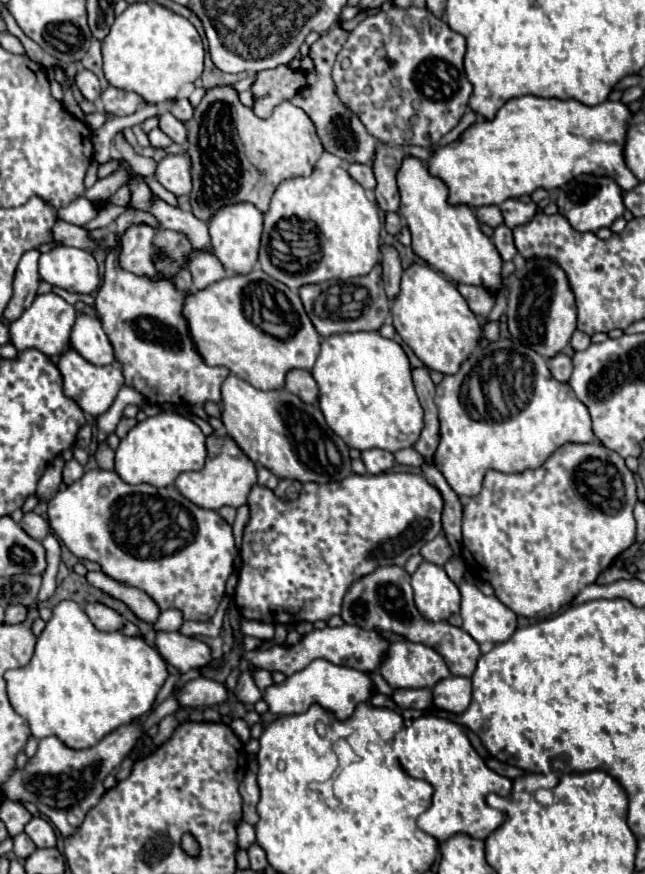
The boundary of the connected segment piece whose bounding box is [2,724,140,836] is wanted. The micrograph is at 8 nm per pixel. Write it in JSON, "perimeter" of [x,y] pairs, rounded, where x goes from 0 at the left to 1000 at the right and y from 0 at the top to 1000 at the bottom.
{"perimeter":[[[214,828],[186,831],[183,835],[171,838],[158,849],[152,849],[146,856],[133,856],[133,858],[105,856],[87,842],[65,844],[59,849],[56,863],[40,872],[40,876],[22,879],[16,890],[3,897],[3,908],[9,915],[19,918],[56,920],[56,924],[81,938],[90,952],[96,957],[105,957],[124,945],[133,929],[155,918],[158,908],[164,906],[158,899],[161,890],[177,879],[186,876],[186,872],[208,856],[214,842],[217,842]]]}

